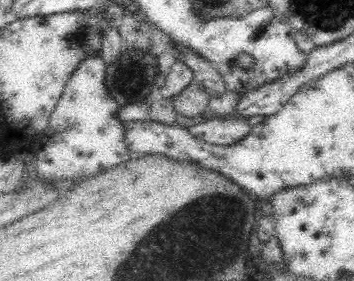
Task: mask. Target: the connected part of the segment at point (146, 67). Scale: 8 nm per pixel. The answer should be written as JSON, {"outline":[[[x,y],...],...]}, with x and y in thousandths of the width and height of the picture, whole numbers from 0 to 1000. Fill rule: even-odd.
{"outline":[[[347,174],[336,224],[299,242],[297,299],[342,381],[407,359],[435,313],[441,203]]]}

